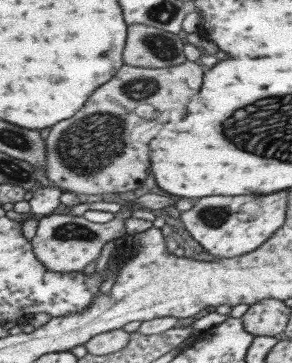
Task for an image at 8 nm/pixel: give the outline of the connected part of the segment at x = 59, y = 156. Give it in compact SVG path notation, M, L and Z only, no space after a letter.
M187 60L179 66L169 68L121 65L109 81L93 90L85 101L85 107L81 107L81 111L51 127L44 140L45 177L64 192L98 197L102 193L123 195L124 192L141 187L149 169L147 159L149 141L159 131L159 125L169 123L169 115L173 115L174 111L185 111L185 103L189 101L189 97L199 91L203 71L198 62Z

